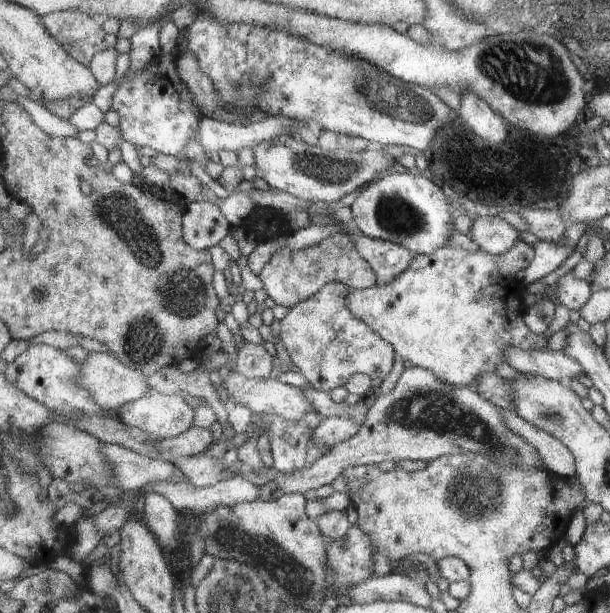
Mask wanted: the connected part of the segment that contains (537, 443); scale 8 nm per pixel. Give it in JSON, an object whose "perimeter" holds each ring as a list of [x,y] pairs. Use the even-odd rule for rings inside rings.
{"perimeter":[[[502,410],[502,419],[506,421],[506,425],[513,434],[522,436],[537,449],[543,465],[548,470],[563,478],[575,475],[574,456],[562,441],[552,437],[544,430],[540,431],[535,428],[531,423],[518,417],[512,410]]]}

